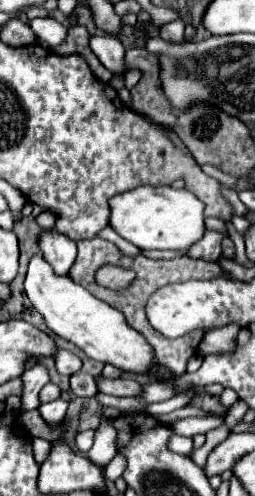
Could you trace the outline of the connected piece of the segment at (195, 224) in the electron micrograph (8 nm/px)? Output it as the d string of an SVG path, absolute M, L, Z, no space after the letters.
M137 187L127 193L115 195L111 201L111 227L137 245L139 249L189 249L205 235L203 201L187 189L173 187Z

